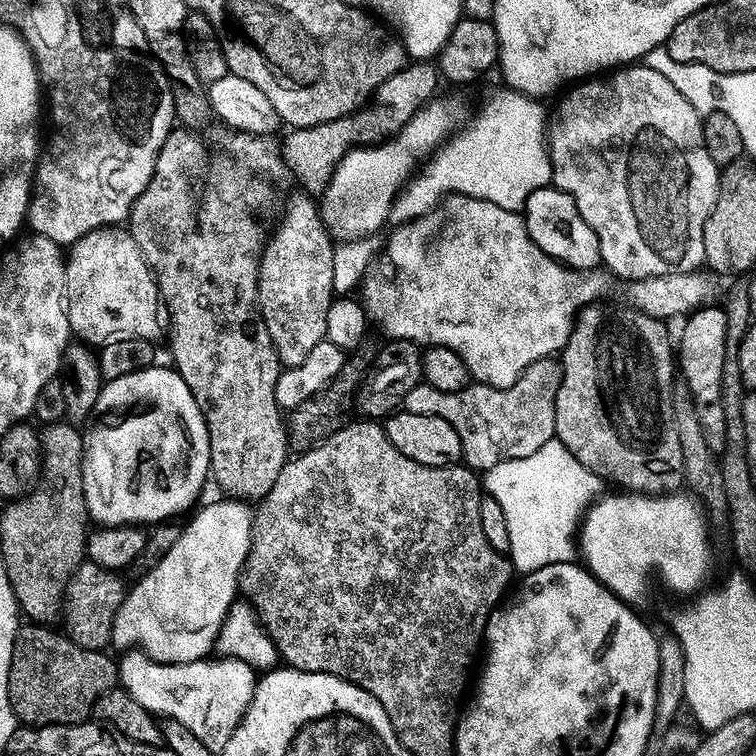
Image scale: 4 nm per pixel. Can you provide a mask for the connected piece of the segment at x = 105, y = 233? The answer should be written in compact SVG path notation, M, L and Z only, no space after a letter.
M105 226L71 245L66 256L68 269L65 295L68 301L68 321L72 333L85 343L102 346L115 338L133 338L155 341L162 324L162 301L156 278L146 263L140 247L134 242L131 233L118 226Z

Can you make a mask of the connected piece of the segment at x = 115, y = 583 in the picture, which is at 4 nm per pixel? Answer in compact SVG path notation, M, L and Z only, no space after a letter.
M91 562L79 564L64 591L62 628L68 639L86 650L105 651L112 644L114 618L125 595L125 581L117 573Z

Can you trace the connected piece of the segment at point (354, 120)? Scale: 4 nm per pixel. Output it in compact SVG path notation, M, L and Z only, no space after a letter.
M417 60L404 65L398 74L386 78L382 86L376 88L372 99L357 112L352 112L342 118L334 118L330 122L322 122L318 126L293 128L282 140L282 160L308 194L323 193L324 187L330 182L338 162L353 148L366 148L373 144L383 144L397 136L437 95L436 87L442 84L440 71L435 63L427 60Z

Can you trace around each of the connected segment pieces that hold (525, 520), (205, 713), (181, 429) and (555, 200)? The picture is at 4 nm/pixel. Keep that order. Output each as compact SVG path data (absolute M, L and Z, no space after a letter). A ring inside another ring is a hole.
M558 438L546 442L534 454L517 460L503 460L498 466L487 469L482 476L482 488L502 506L502 527L508 531L508 548L512 567L517 573L533 572L536 560L536 512L552 512L551 563L567 564L577 555L578 544L574 537L582 517L601 495L601 477L591 468L582 466ZM512 551L512 552L511 552ZM573 555L573 556L572 556Z
M128 650L118 660L118 684L138 706L157 718L182 722L206 750L218 754L246 714L256 689L257 673L246 662L205 658L185 664L159 664L145 652Z
M82 342L69 343L64 351L64 359L61 361L60 379L63 384L64 399L66 401L66 418L69 423L77 426L83 425L83 421L92 412L92 421L88 424L88 432L83 433L84 437L84 465L82 466L82 486L84 487L84 497L88 507L88 515L97 525L107 526L110 524L134 524L137 526L153 526L161 521L171 521L176 518L179 512L184 512L200 496L200 491L204 488L204 483L209 483L210 469L210 434L208 433L208 423L204 420L204 412L198 406L190 386L175 370L175 367L160 368L153 366L143 368L134 374L126 374L122 378L104 381L101 378L99 359L91 347Z
M549 186L534 190L524 204L522 215L530 238L548 256L569 268L594 268L601 263L598 234L586 226L582 214L578 214L578 206L574 206L574 198L561 188Z

